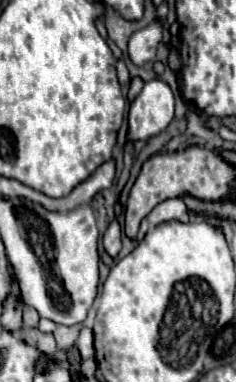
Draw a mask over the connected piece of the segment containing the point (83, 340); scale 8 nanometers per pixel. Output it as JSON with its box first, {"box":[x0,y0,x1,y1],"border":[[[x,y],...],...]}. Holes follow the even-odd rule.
{"box":[76,327,95,360],"border":[[[87,327],[81,329],[76,341],[76,348],[83,360],[95,357],[94,336],[91,329]],[[82,351],[84,351],[84,353],[82,353]]]}

